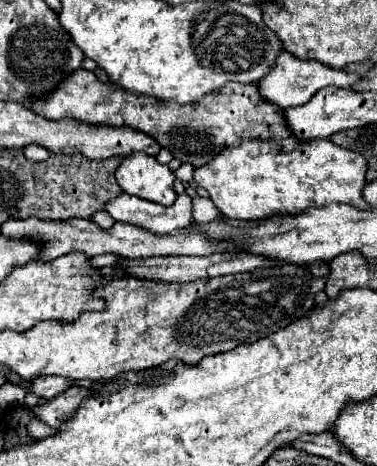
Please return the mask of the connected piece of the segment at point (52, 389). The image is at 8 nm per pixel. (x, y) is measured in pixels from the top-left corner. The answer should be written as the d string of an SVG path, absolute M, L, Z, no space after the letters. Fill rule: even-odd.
M41 376L39 380L33 380L31 384L33 384L33 388L31 388L33 394L43 396L47 400L53 400L55 396L59 396L61 392L71 388L73 380L71 378L63 378L63 376Z

